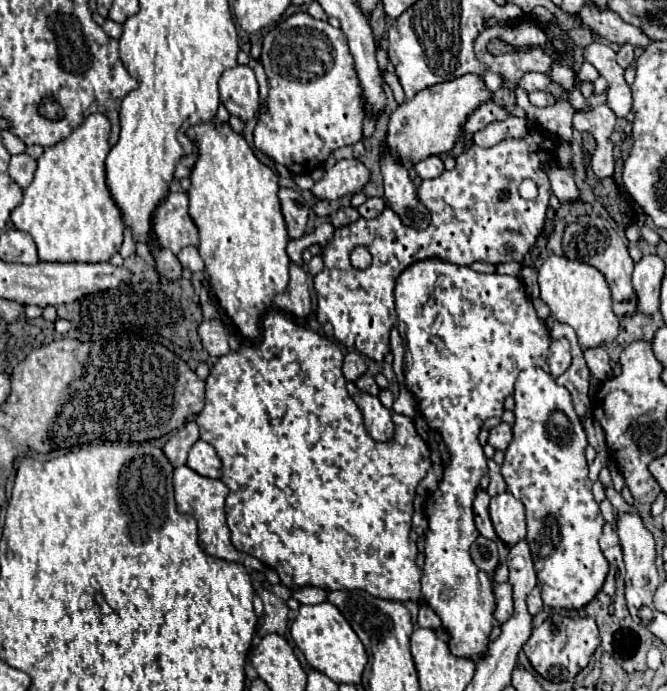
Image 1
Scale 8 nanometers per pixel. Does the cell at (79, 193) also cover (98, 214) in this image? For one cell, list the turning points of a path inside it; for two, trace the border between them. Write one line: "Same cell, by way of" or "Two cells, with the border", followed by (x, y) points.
Same cell, by way of (79, 204), (90, 206)

